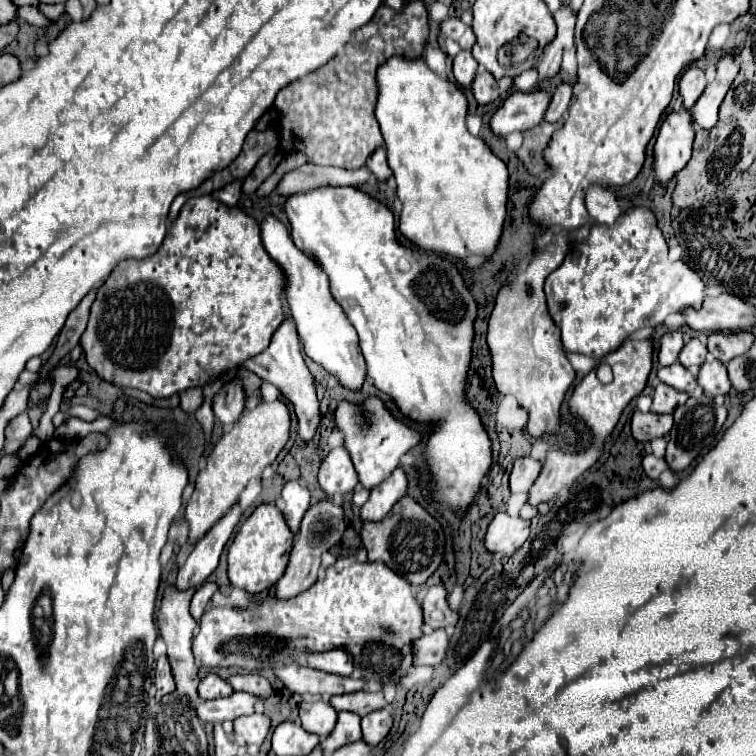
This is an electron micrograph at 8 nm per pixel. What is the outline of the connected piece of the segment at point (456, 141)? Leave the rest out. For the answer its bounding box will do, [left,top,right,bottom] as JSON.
[375,56,507,260]

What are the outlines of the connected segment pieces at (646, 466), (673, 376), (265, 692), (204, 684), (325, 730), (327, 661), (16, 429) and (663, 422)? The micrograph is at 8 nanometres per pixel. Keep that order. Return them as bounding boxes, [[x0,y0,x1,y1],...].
[[643,454,669,480],[657,362,697,394],[229,672,273,700],[197,674,233,700],[299,700,337,740],[309,650,355,676],[5,412,33,442],[631,410,673,444]]

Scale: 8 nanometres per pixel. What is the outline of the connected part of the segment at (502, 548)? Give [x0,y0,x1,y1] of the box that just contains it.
[485,512,529,554]

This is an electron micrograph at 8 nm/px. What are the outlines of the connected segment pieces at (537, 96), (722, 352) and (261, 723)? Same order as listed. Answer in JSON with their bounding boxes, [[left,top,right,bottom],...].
[[491,90,551,136],[709,332,755,364],[235,714,271,746]]

